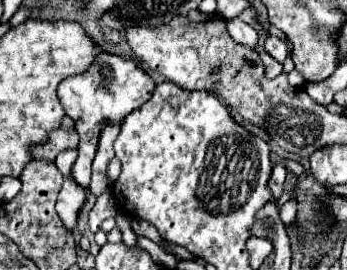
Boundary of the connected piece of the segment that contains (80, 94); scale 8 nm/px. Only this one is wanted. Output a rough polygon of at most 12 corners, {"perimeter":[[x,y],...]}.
{"perimeter":[[101,53],[59,85],[81,137],[71,177],[89,187],[101,129],[121,125],[155,83],[131,59]]}

